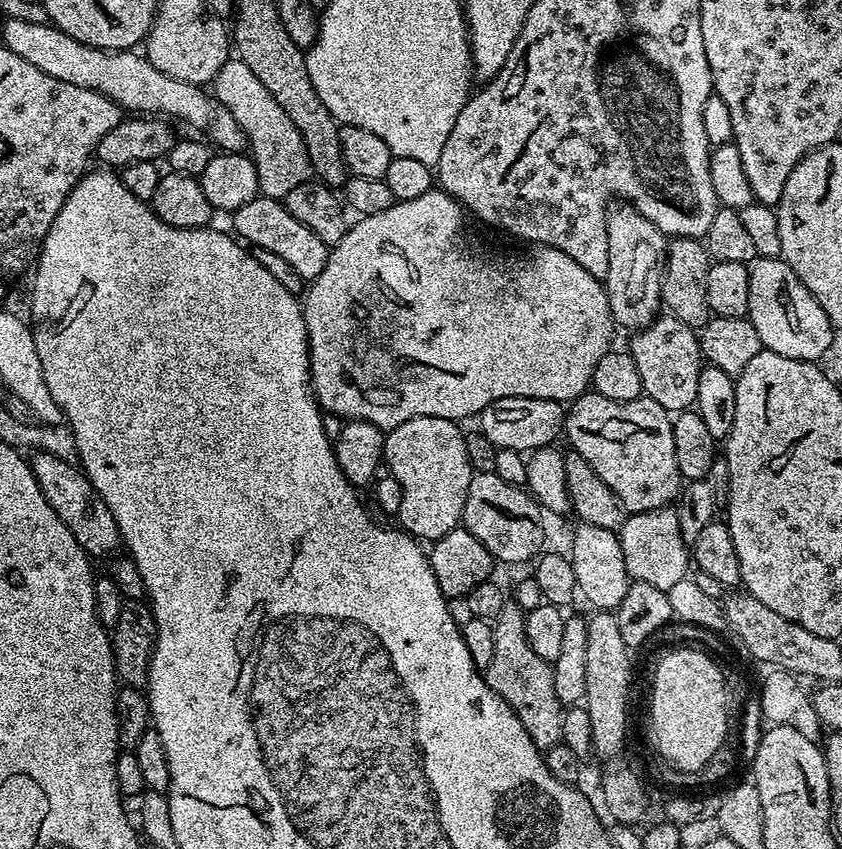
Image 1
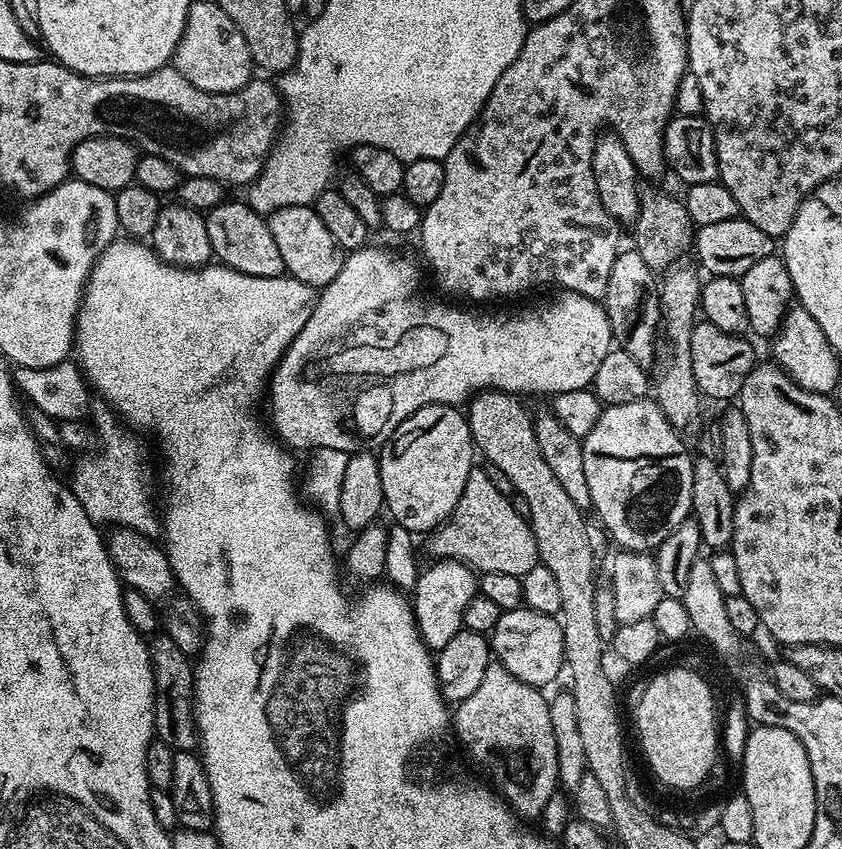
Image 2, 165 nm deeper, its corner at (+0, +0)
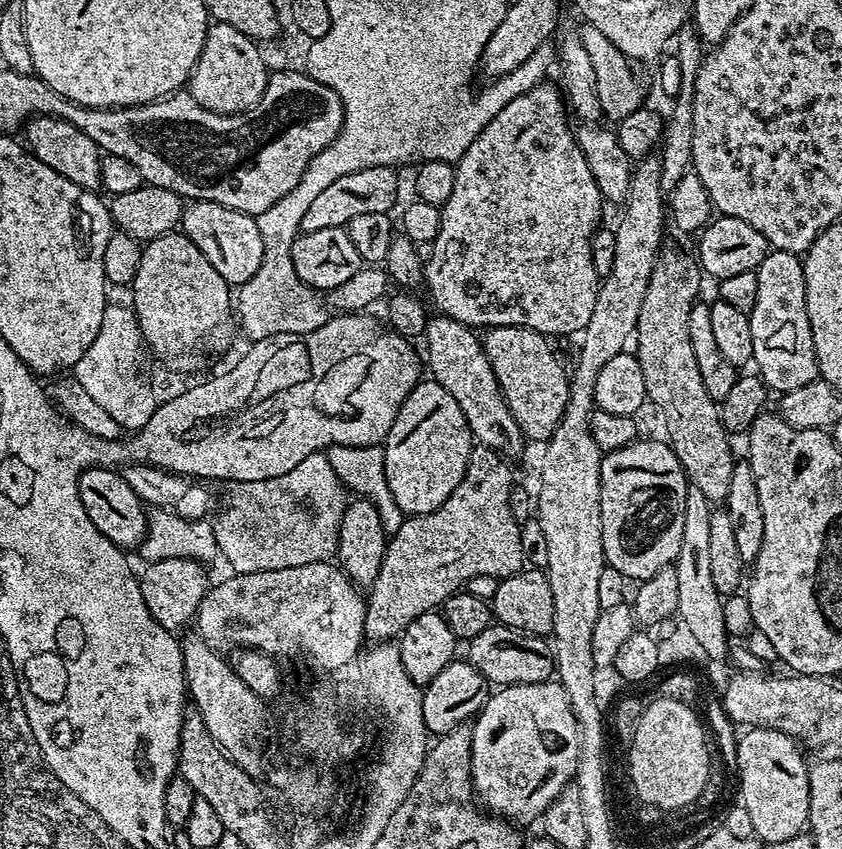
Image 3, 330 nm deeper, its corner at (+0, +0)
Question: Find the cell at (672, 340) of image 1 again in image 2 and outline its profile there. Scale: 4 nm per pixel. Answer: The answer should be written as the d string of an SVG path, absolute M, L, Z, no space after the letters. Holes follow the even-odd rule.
M635 250L617 251L602 303L608 311L613 341L646 370L653 367L658 356L656 335L660 336L662 332L660 291L657 273L642 262L642 254Z

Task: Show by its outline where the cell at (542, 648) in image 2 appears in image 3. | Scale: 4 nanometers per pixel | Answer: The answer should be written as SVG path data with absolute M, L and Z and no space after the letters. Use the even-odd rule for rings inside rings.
M493 622L482 634L467 641L466 659L478 669L485 681L492 686L505 684L533 684L549 679L554 672L554 661L550 644L543 636L531 636L529 632L519 632L505 624Z

